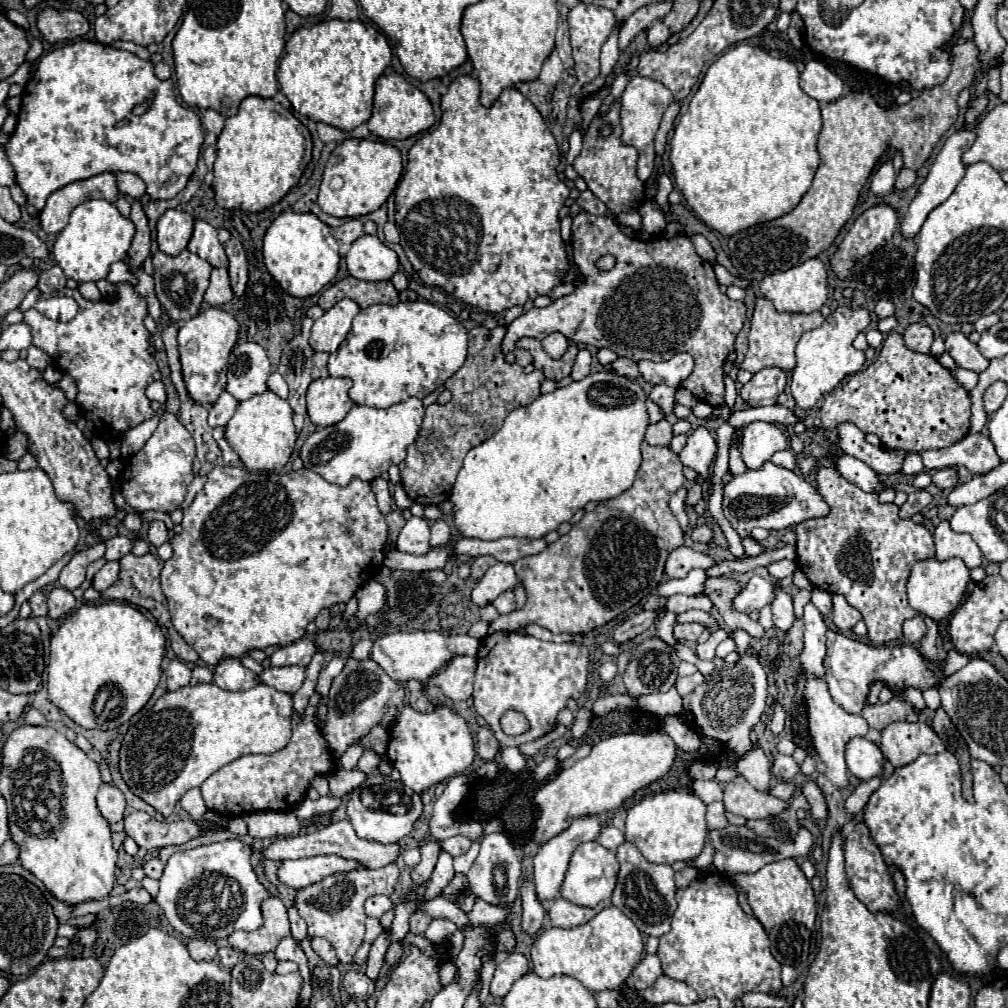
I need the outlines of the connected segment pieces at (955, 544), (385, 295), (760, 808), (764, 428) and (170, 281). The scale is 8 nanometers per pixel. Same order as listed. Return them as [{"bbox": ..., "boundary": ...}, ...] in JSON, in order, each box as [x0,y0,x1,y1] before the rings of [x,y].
[{"bbox":[934,522,982,568],"boundary":[[[940,522],[934,530],[936,560],[960,558],[968,568],[982,564],[982,552],[970,534],[958,534],[950,528],[948,522]]]},{"bbox":[318,276,400,310],"boundary":[[[348,276],[344,280],[332,284],[330,288],[326,288],[320,294],[318,304],[324,310],[330,310],[342,298],[354,300],[360,308],[368,308],[372,304],[390,304],[390,306],[396,306],[400,302],[398,300],[398,290],[392,286],[390,280],[364,282],[364,280],[358,280],[358,278]]]},{"bbox":[724,776,786,820],"boundary":[[[738,776],[724,788],[724,806],[726,810],[750,820],[776,816],[786,808],[786,802],[752,788],[742,776]]]},{"bbox":[740,422,788,470],"boundary":[[[752,422],[750,426],[744,428],[740,452],[742,452],[742,460],[750,470],[762,468],[772,458],[772,454],[786,448],[788,448],[786,436],[774,424]]]},{"bbox":[152,250,212,322],"boundary":[[[182,250],[178,256],[168,256],[164,252],[156,252],[152,256],[154,260],[154,282],[156,282],[156,296],[162,304],[162,308],[166,310],[166,314],[178,322],[178,320],[190,320],[198,314],[200,304],[202,304],[202,296],[204,290],[208,288],[208,278],[210,278],[210,270],[212,266],[202,260],[200,256]]]}]

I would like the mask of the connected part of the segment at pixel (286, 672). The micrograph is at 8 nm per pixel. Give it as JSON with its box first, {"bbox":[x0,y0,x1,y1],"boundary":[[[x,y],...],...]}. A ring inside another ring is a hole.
{"bbox":[258,666,306,694],"boundary":[[[288,666],[288,668],[266,668],[260,676],[258,682],[264,682],[280,692],[294,694],[302,686],[306,678],[306,668],[304,666]]]}

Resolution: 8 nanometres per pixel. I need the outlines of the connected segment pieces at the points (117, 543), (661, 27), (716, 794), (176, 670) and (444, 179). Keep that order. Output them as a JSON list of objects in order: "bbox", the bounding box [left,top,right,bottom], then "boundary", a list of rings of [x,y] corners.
[{"bbox":[104,534,132,560],"boundary":[[[118,534],[118,536],[114,536],[114,538],[110,538],[106,542],[106,554],[104,554],[104,558],[106,560],[120,560],[122,556],[126,556],[130,552],[132,552],[132,540],[128,536]]]},{"bbox":[647,20,670,48],"boundary":[[[660,20],[647,29],[648,44],[654,46],[654,48],[660,46],[660,44],[664,44],[664,42],[668,40],[668,36],[670,36],[670,30],[668,30],[668,26],[666,26],[664,22],[660,22]]]},{"bbox":[690,780,722,804],"boundary":[[[694,780],[690,790],[704,802],[710,804],[714,800],[722,800],[722,786],[716,780]]]},{"bbox":[166,660,192,690],"boundary":[[[172,660],[170,666],[166,668],[168,690],[178,690],[182,686],[188,686],[190,684],[190,674],[192,674],[192,668],[186,662]]]},{"bbox":[396,76,570,312],"boundary":[[[458,76],[452,80],[452,84],[448,86],[448,92],[442,96],[442,118],[436,130],[432,130],[430,134],[422,136],[408,152],[408,166],[406,172],[402,176],[402,180],[398,182],[398,190],[396,190],[396,228],[400,232],[400,244],[408,256],[408,260],[412,262],[414,270],[418,272],[420,280],[428,286],[438,286],[444,292],[452,294],[454,298],[462,300],[464,304],[476,306],[484,312],[504,312],[512,306],[524,306],[528,300],[534,300],[536,296],[550,296],[552,288],[558,286],[562,282],[562,276],[568,272],[570,262],[568,262],[568,254],[566,254],[566,244],[560,236],[560,218],[558,212],[564,206],[566,198],[570,196],[568,186],[558,178],[556,166],[560,164],[560,150],[558,144],[552,136],[552,132],[548,130],[548,126],[544,124],[540,112],[534,108],[534,104],[522,96],[514,86],[506,88],[498,100],[490,106],[484,108],[480,104],[480,94],[478,94],[478,80],[472,76]]]}]

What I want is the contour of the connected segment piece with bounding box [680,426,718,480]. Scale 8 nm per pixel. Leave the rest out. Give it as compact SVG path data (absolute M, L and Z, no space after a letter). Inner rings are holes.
M700 426L688 434L688 442L680 452L680 460L684 466L690 466L708 480L708 468L716 456L716 448L718 446L712 434L704 426Z

